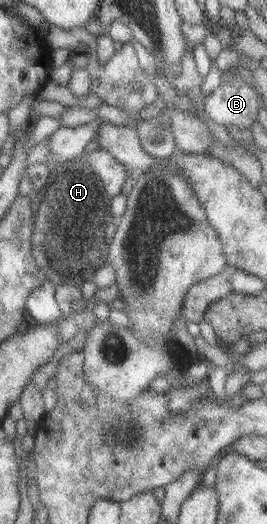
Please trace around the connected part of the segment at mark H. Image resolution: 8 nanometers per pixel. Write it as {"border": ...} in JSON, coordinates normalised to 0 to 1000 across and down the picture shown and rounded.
{"border":[[[318,300],[236,307],[176,326],[165,353],[120,374],[127,418],[112,450],[116,489],[142,511],[154,511],[184,540],[273,542],[303,548],[315,538],[345,536],[356,519],[397,502],[397,483],[431,439],[423,416],[408,412],[408,378],[386,366],[371,347],[322,315]]]}

